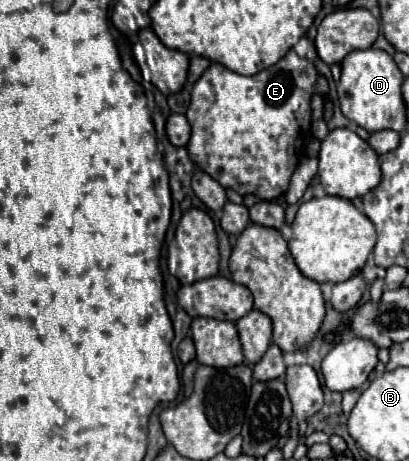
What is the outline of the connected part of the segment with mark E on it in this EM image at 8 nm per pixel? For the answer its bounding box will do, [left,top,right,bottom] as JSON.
[187,50,317,198]

